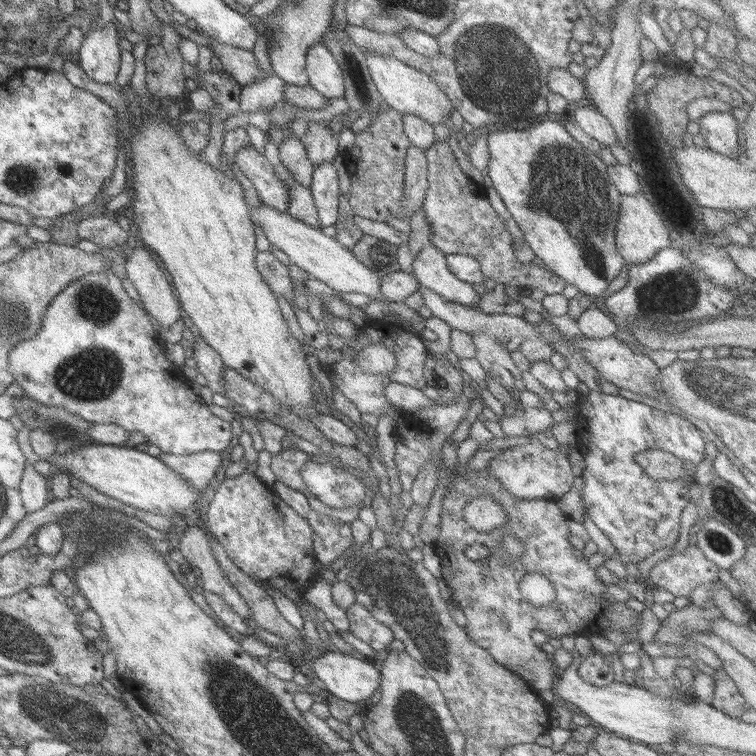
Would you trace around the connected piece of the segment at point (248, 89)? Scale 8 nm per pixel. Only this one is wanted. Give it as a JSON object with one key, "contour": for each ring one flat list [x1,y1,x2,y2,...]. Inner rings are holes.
{"contour":[[273,74,246,85,240,91,238,113,250,113,272,107,281,101,283,87,285,82]]}

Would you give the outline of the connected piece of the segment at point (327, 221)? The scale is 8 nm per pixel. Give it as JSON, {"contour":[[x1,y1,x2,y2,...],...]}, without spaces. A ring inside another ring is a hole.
{"contour":[[331,161,314,166,309,190,321,228,335,225,340,218,337,211,338,186,337,172]]}

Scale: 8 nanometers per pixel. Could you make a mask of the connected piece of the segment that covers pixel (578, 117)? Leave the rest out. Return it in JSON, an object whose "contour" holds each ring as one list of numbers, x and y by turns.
{"contour":[[570,105,568,114,570,119,589,138,596,140,599,144,609,147,615,146,618,142,618,138,615,136,613,128,610,127,609,121,592,107,578,108,575,105]]}

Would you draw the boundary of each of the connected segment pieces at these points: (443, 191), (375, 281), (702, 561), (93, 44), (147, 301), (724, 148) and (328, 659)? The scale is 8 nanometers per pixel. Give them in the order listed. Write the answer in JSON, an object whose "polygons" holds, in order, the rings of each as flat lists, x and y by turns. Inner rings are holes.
{"polygons":[[[447,140,434,141,429,148,424,150,424,155,426,156,428,187,425,191,421,209,427,219,427,224,429,224,430,244,444,255,459,254,474,258,477,261,483,280,491,278,496,284,511,286,511,288,517,288,518,290,521,290,521,288,526,288,526,290,539,288,546,295,561,293,566,285,566,282,563,282,561,278,547,269,539,267,533,261,517,262,516,256,513,254,513,238,503,226,501,217,489,205,485,196,485,188,461,171,453,153,451,153,451,149,449,149,449,145,447,145]],[[261,203,255,208,248,206,249,218,257,233,265,236,265,239,287,255,288,261,304,270,310,278,315,278,329,286,335,292,355,292,364,294,371,301,383,301,384,296,380,291,381,277,361,264,360,260,345,245,334,238,324,236,319,229,311,228,295,220,286,212,273,210]],[[687,545,680,553,672,552,667,558,657,561,649,572,649,582,652,587,663,588,675,597,676,595,687,597,697,586,702,584,707,586,718,581,719,570,713,563,707,560,695,545]],[[108,23,103,28,92,27,84,34,77,62,87,78,99,84,114,83,120,59,119,32,116,24]],[[143,246,129,251,123,260,125,278,133,284,143,308,161,328,179,320,179,307,168,274]],[[716,112,698,120,701,134,707,149,717,154,735,159,737,156,737,133,739,130,734,117]],[[325,649,312,661,319,686,339,700,350,703,367,700,380,685,380,672,371,661,362,661,353,654]]]}

